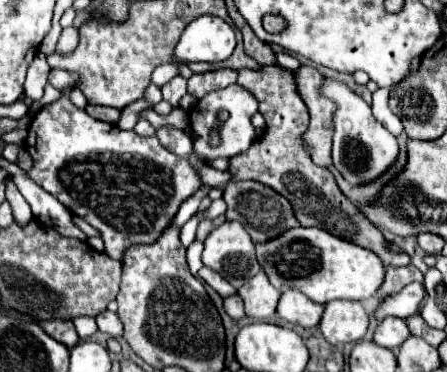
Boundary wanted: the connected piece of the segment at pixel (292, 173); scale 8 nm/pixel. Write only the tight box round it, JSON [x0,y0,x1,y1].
[229,66,409,266]

